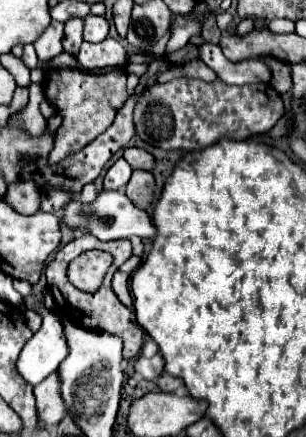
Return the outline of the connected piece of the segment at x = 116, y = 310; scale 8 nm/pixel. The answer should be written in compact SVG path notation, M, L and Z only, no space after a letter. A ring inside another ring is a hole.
M85 233L77 239L73 239L71 243L67 243L65 247L61 247L55 255L55 263L51 261L45 269L45 277L47 277L47 287L55 299L55 309L59 311L61 317L67 317L69 321L73 321L75 325L81 325L85 329L97 329L97 331L109 331L109 333L117 333L125 347L123 347L123 357L125 359L133 359L139 355L141 351L141 345L143 345L143 329L137 325L135 321L135 315L133 311L129 311L125 305L121 305L121 301L113 295L113 289L111 289L111 277L113 273L119 269L119 265L123 265L127 259L131 257L131 241L129 239L117 239L117 241L97 241L93 235ZM91 249L99 249L99 251L107 251L113 255L113 263L109 267L109 271L105 273L103 277L103 283L101 287L95 291L95 293L83 293L81 289L77 289L75 285L71 285L71 281L67 279L67 267L69 267L69 261L73 261L75 257L79 257L81 253L85 251L91 251Z

